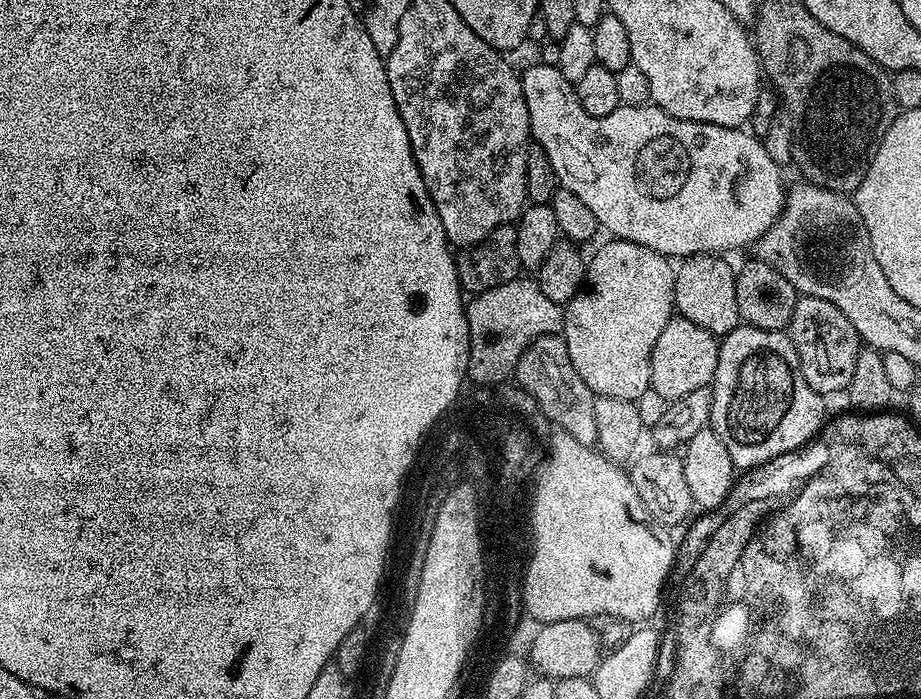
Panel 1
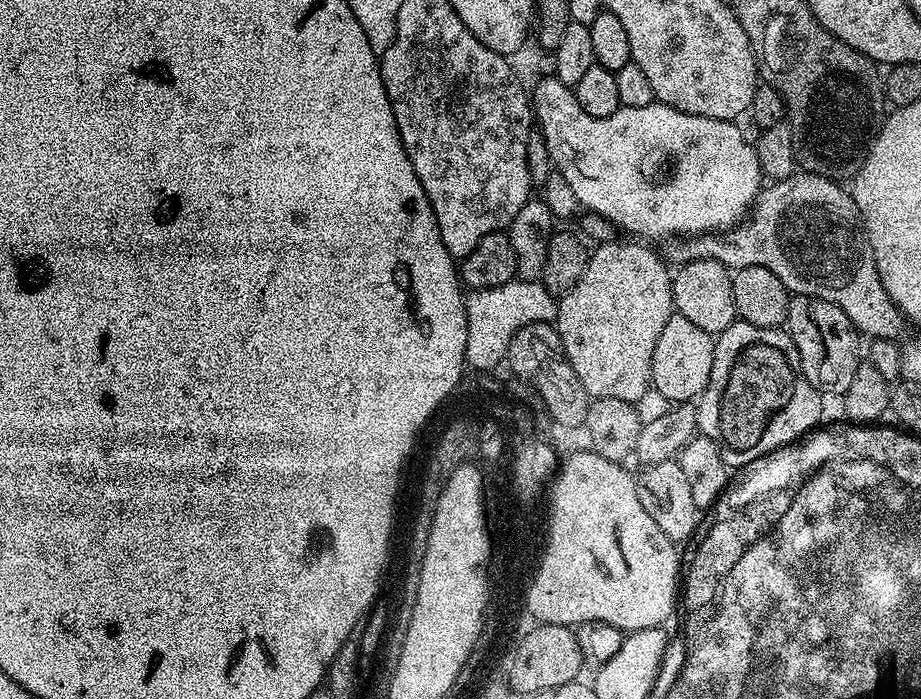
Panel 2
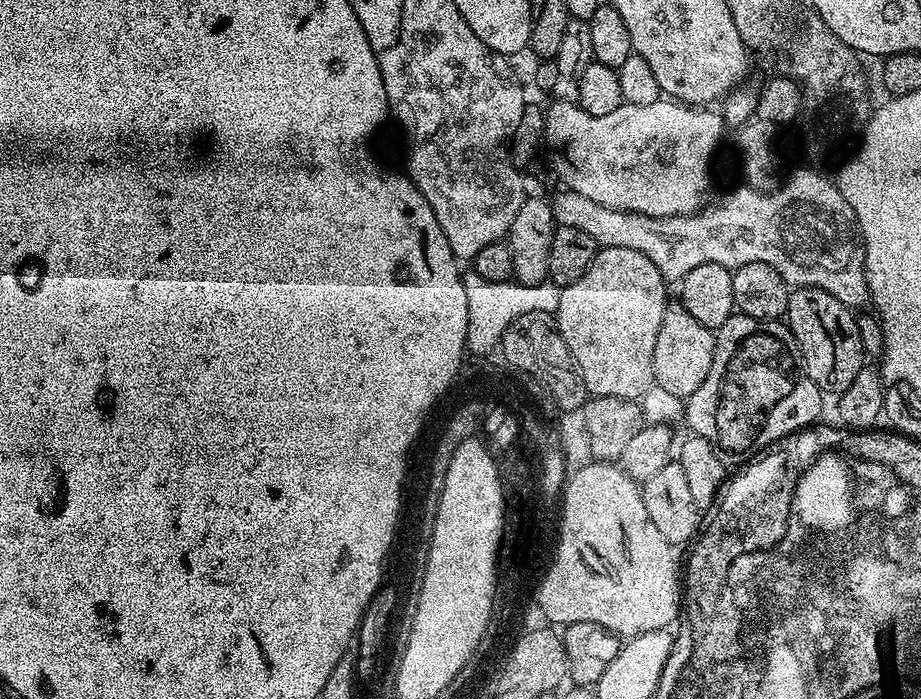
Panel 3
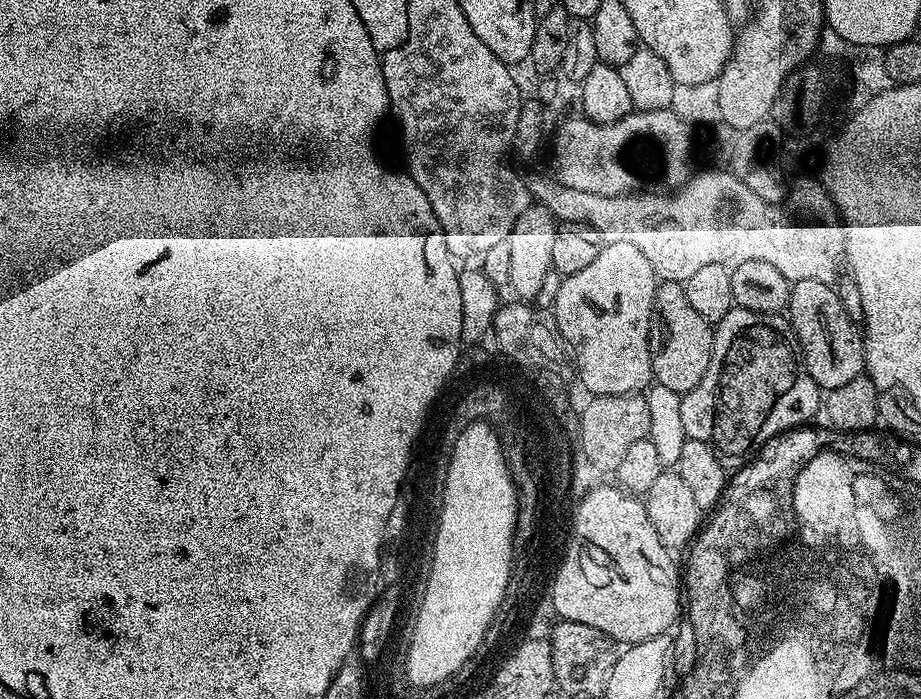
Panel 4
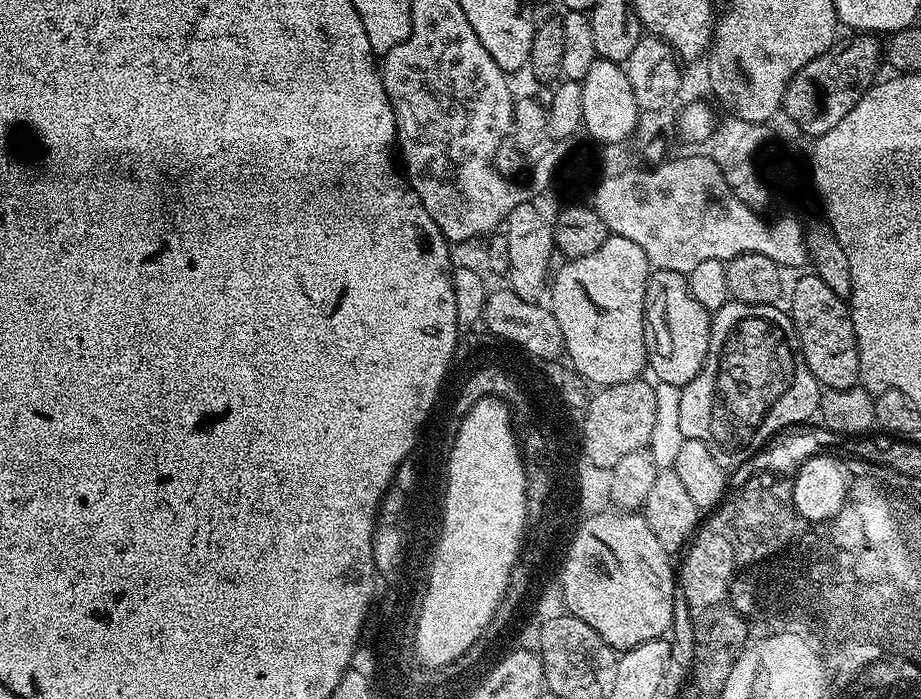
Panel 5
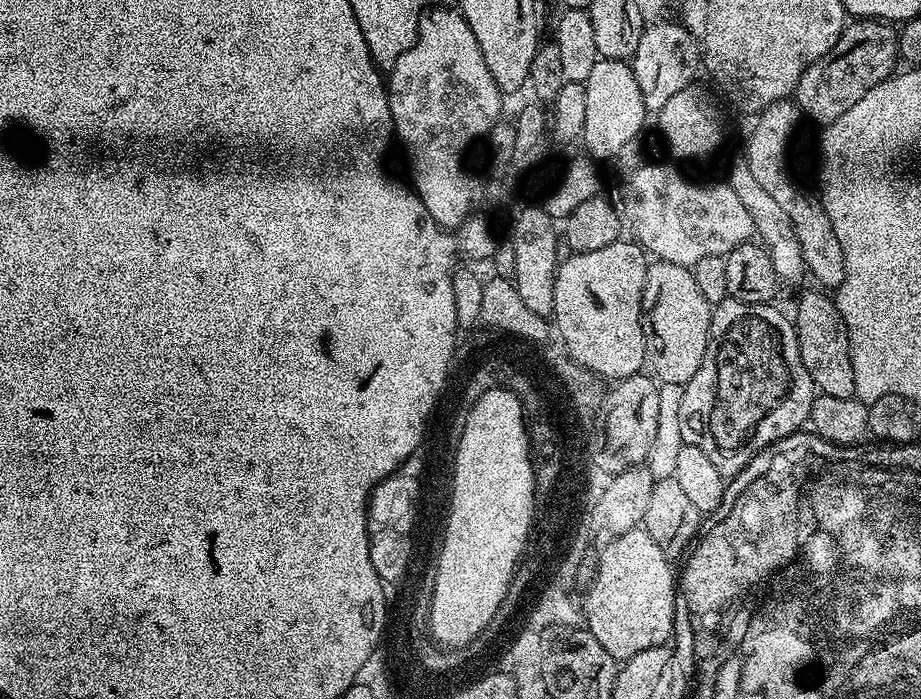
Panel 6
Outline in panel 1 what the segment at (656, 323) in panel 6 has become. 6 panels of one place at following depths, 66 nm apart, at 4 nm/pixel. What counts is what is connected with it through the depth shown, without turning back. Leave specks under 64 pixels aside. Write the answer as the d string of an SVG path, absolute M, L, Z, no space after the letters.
M673 315L672 320L666 322L666 330L662 330L652 351L651 391L662 394L664 400L671 402L686 398L686 394L694 394L694 390L709 387L718 366L719 349L720 340L712 336L710 330L702 330L702 326L690 322L690 318Z

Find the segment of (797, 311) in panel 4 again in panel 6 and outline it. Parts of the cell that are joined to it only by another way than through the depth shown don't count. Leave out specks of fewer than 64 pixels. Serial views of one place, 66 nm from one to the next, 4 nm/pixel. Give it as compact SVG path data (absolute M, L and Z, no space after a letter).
M827 291L804 292L796 304L796 337L802 362L823 395L834 398L855 396L854 366L850 358L850 338L835 299Z

